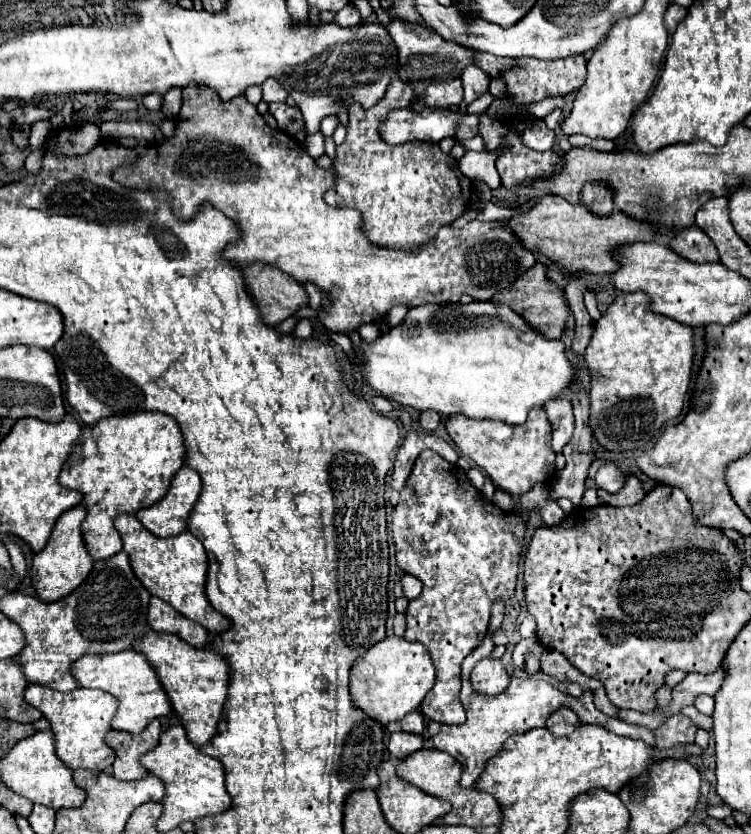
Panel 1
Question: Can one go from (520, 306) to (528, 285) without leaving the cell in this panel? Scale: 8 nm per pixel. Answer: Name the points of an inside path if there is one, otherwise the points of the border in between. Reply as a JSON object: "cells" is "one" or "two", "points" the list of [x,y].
{"cells":"one","points":[[530,298]]}

